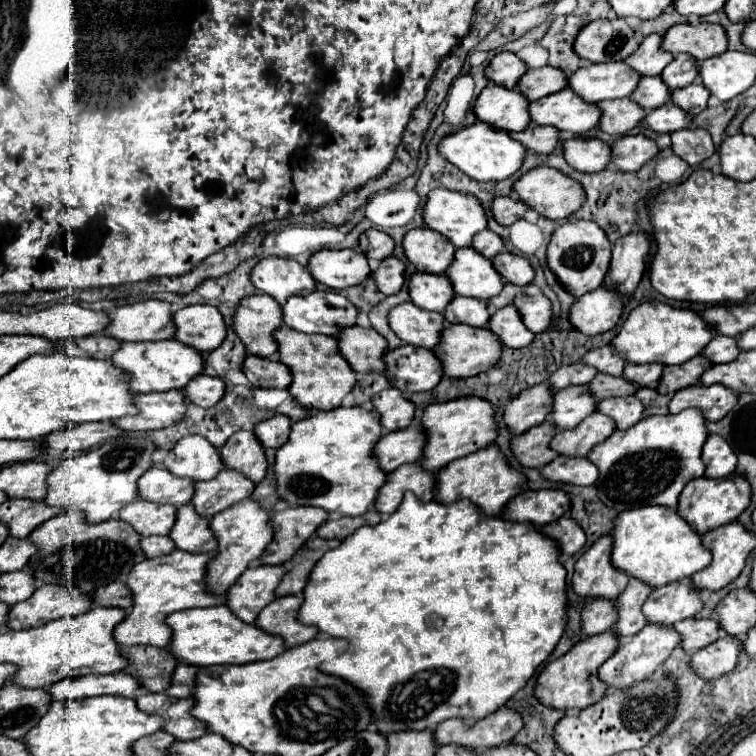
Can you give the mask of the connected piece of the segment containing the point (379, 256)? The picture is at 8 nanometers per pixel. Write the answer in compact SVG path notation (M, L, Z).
M366 230L360 236L360 250L372 260L384 260L394 252L394 240L382 230Z

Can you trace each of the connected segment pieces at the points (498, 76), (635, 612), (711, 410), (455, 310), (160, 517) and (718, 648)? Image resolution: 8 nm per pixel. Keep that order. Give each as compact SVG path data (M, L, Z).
M500 52L488 64L486 78L492 84L500 84L504 88L514 88L526 72L528 72L528 66L514 52Z
M630 578L624 594L616 598L618 620L612 626L612 632L618 638L630 638L646 626L644 616L640 614L640 606L644 604L644 598L648 598L648 590L652 588L644 586L644 582L636 582L636 578Z
M688 386L684 390L678 390L670 402L668 410L670 414L678 414L686 408L698 408L708 422L718 422L732 410L732 402L736 402L736 394L728 390L726 386Z
M456 296L444 312L446 320L452 324L468 324L468 326L488 326L490 312L488 302L480 298Z
M136 500L124 506L118 518L128 522L140 536L168 534L172 520L176 520L176 508L172 504L152 504Z
M726 634L716 642L708 644L706 648L694 652L690 656L690 666L696 676L704 680L714 680L734 670L738 656L740 656L740 640Z

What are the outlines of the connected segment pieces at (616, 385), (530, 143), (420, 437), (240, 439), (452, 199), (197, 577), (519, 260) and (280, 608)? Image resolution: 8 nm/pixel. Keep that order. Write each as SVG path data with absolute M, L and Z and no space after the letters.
M596 374L594 380L588 384L588 388L596 400L606 400L612 396L628 396L638 390L636 384L630 384L624 378L608 378L608 374Z
M534 126L524 132L512 132L512 138L538 154L550 154L560 142L560 130L556 126Z
M412 424L398 432L388 432L380 436L374 448L374 458L380 464L380 470L386 474L396 470L402 464L416 462L422 454L424 446L424 432L418 424Z
M240 430L232 434L232 438L228 438L228 442L222 446L220 458L224 468L238 470L254 484L258 484L264 478L268 468L264 448L256 440L254 432L248 430Z
M432 190L424 208L426 226L448 236L454 246L464 248L488 226L486 210L472 194L454 190Z
M172 550L166 556L158 556L152 560L142 560L140 564L132 566L126 576L126 586L132 592L132 608L126 618L114 628L114 640L118 646L136 646L148 644L166 648L170 630L164 626L164 618L172 612L196 608L196 606L214 606L224 604L224 596L208 594L204 586L204 566L208 564L212 554L188 554L184 550Z
M500 252L492 260L492 264L500 272L500 276L504 280L508 280L510 284L528 286L534 280L534 268L532 268L530 260L524 258L524 256L516 256L516 254L510 254L510 252Z
M300 596L274 598L258 614L254 626L258 626L260 630L264 630L272 636L280 636L284 640L286 648L292 648L296 644L304 644L304 642L312 640L318 634L318 630L314 626L304 626L296 620L300 604L302 604Z

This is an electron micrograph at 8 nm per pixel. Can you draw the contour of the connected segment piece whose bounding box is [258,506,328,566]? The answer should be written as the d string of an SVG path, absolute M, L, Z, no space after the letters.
M296 506L296 508L286 508L286 510L278 510L270 516L270 526L274 530L274 538L272 542L266 546L266 550L262 552L262 556L258 558L258 562L262 564L262 560L278 560L278 562L272 562L270 566L276 566L276 564L286 564L292 554L314 534L314 530L328 518L328 514L320 508L308 508L308 506Z

